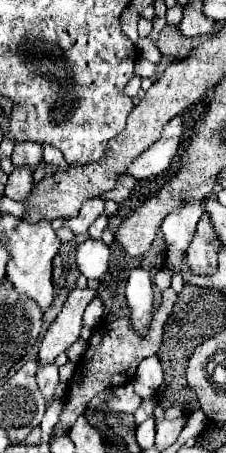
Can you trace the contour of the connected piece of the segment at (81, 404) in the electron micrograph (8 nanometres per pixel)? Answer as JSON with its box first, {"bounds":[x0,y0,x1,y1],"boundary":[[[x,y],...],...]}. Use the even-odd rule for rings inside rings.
{"bounds":[52,289,176,437],"boundary":[[[166,289],[164,291],[164,297],[162,297],[162,305],[154,311],[154,317],[152,317],[152,323],[150,323],[150,331],[148,335],[140,337],[132,331],[130,327],[130,321],[128,317],[120,317],[116,321],[110,321],[106,327],[100,325],[90,341],[88,341],[88,349],[82,357],[82,363],[76,367],[74,371],[74,377],[70,381],[70,387],[68,387],[68,397],[66,397],[66,403],[64,403],[64,409],[60,413],[60,419],[58,423],[54,425],[52,429],[52,437],[60,437],[60,435],[66,435],[72,427],[72,423],[84,413],[86,405],[92,401],[92,397],[96,397],[98,393],[102,393],[104,389],[110,389],[110,387],[118,387],[118,385],[126,385],[134,379],[134,373],[136,373],[136,367],[142,359],[150,357],[150,355],[156,355],[156,351],[160,349],[160,343],[162,343],[162,327],[168,319],[168,315],[172,313],[172,307],[174,307],[174,301],[176,301],[176,293],[172,289]]]}

